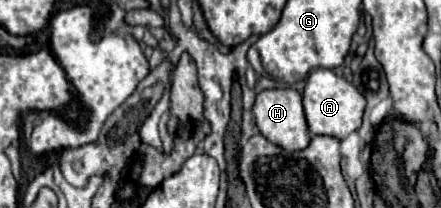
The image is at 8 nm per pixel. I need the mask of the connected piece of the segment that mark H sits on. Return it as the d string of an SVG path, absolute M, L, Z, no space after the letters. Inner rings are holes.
M274 88L274 90L260 92L252 112L254 112L254 120L260 134L264 134L270 142L286 150L304 150L310 144L310 130L304 116L302 96L294 88Z

